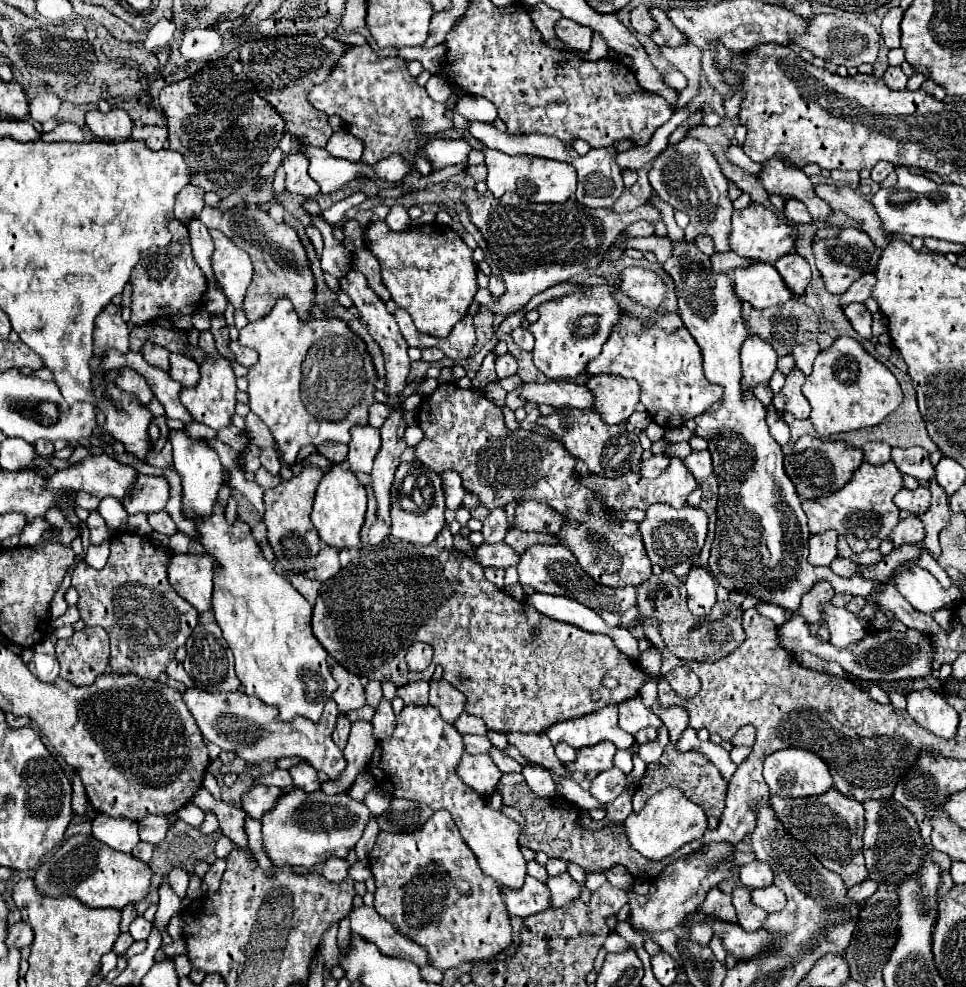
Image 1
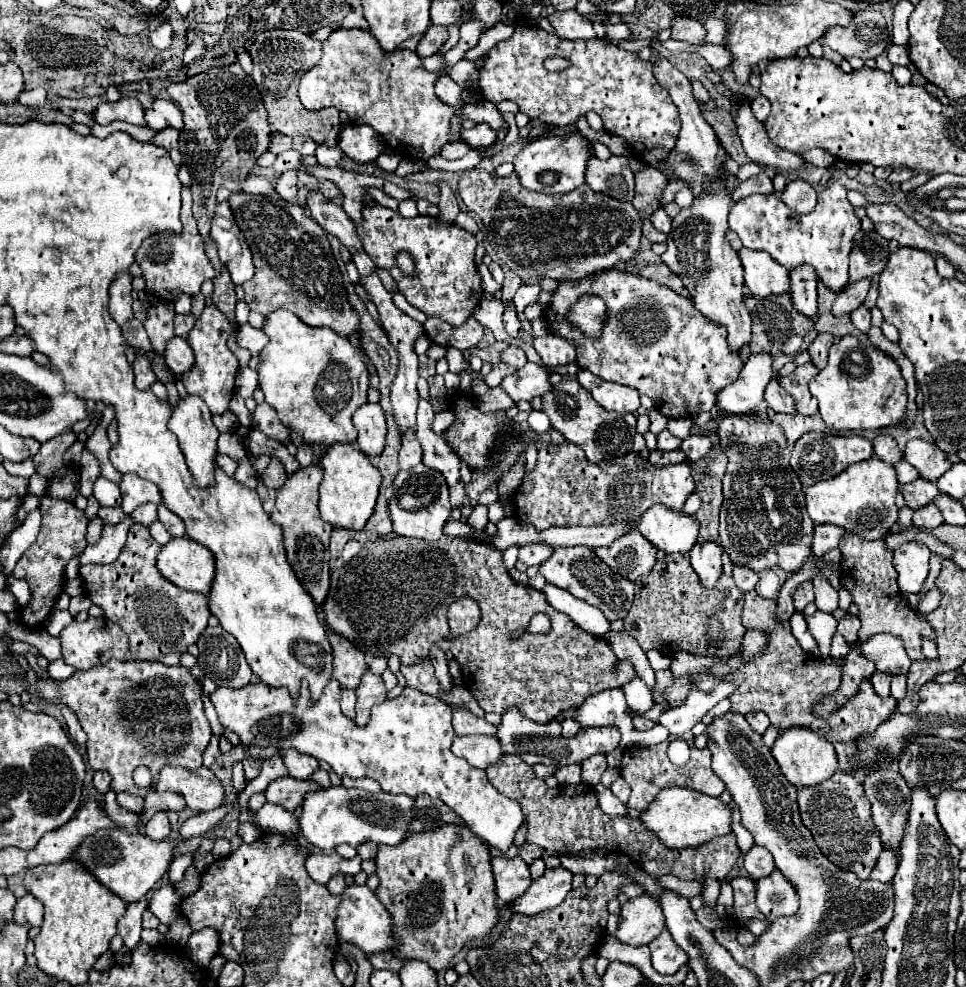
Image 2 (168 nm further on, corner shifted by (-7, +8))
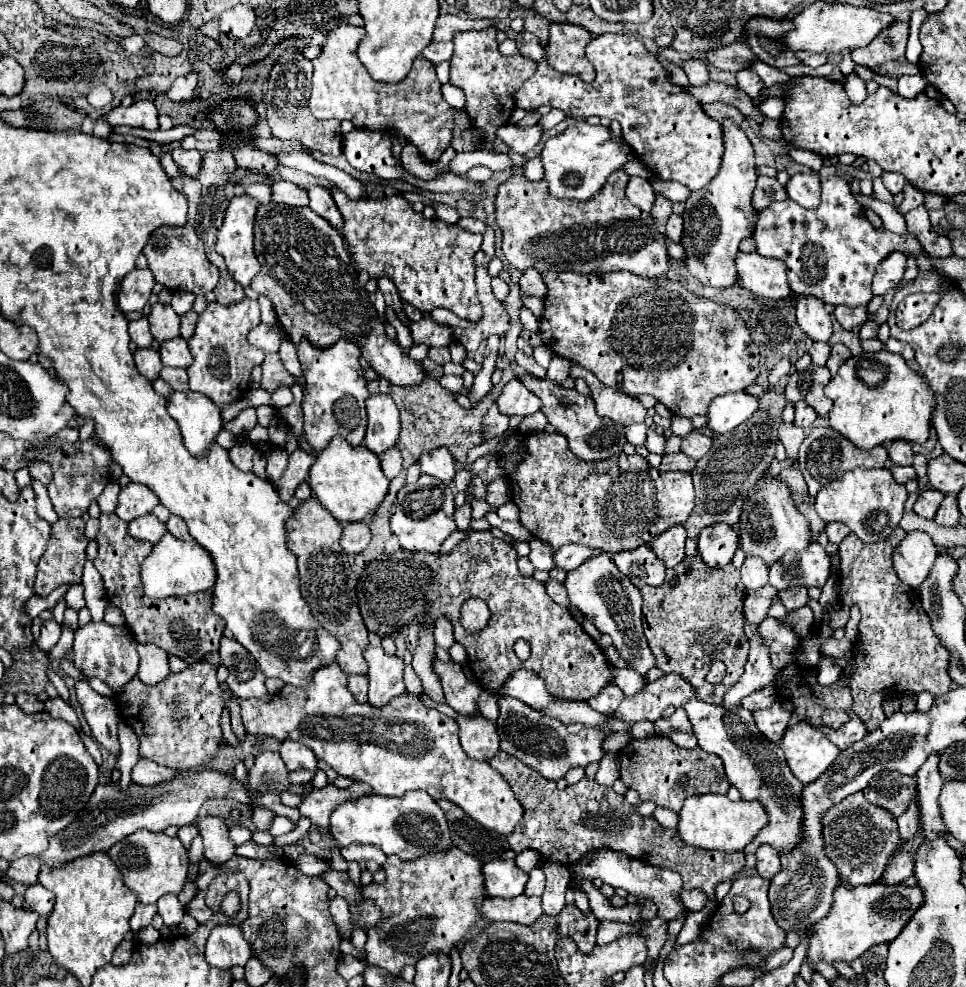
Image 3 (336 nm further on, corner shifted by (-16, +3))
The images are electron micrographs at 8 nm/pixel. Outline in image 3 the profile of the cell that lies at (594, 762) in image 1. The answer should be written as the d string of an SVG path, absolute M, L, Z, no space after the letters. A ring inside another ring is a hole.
M502 696L498 700L498 706L500 718L496 722L496 728L500 736L500 748L510 756L516 756L520 762L528 764L532 770L540 772L548 780L564 778L570 768L586 768L592 762L600 762L604 756L604 742L608 734L600 728L582 728L578 734L570 734L566 732L566 726L560 724L560 720L544 716L532 706L510 696Z

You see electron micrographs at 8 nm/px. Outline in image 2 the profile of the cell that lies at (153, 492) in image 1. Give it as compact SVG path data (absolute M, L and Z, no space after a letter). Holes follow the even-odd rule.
M131 473L123 475L119 489L121 489L121 509L125 515L131 515L143 503L159 505L163 501L159 489L151 481L141 479L139 475L131 475Z

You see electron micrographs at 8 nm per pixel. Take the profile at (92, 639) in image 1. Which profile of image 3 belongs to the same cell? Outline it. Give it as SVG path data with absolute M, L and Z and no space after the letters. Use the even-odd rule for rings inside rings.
M88 622L76 630L74 666L88 678L96 676L110 688L122 688L138 670L138 642L126 626L110 626L106 622Z

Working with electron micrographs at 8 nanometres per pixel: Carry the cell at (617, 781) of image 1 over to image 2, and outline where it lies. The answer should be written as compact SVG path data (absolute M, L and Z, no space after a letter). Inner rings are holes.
M619 777L619 779L611 785L611 791L613 791L615 797L619 797L623 803L627 803L627 799L629 799L629 787L627 787L627 783L625 783L623 777Z

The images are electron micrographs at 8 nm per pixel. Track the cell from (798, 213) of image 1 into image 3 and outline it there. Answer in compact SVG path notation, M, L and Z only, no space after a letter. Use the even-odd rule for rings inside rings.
M816 172L794 174L786 184L788 196L806 210L816 210L820 206L820 176Z

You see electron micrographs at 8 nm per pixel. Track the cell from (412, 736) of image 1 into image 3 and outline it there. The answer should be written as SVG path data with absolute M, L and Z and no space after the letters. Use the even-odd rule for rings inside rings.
M336 662L316 670L306 690L284 686L280 692L276 692L268 700L248 698L248 700L238 700L238 704L240 704L242 722L248 734L270 736L270 738L278 738L280 742L288 738L302 742L316 754L318 760L334 768L338 776L348 776L348 778L366 782L374 788L376 794L404 796L404 792L410 792L410 790L424 790L434 800L446 798L454 802L472 820L482 824L486 830L494 830L502 836L512 834L516 824L522 820L524 808L516 800L514 792L508 788L508 782L490 764L476 762L464 756L464 750L460 748L460 742L458 742L456 720L438 712L436 708L424 706L414 694L398 696L396 700L392 700L392 704L386 704L382 710L372 710L368 708L368 704L356 704L356 700L346 688L346 676L344 672L340 672Z

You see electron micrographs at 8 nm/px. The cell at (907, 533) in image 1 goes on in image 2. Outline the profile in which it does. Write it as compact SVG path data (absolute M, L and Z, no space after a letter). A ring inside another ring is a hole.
M931 501L914 512L912 523L920 530L931 530L943 523L943 517L941 511L935 507L934 501Z

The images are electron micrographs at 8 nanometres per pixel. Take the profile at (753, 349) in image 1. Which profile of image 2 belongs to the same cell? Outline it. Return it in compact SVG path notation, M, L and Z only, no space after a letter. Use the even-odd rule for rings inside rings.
M767 353L749 355L739 379L719 391L715 407L723 413L749 413L763 401L763 391L771 381L771 363L773 357Z

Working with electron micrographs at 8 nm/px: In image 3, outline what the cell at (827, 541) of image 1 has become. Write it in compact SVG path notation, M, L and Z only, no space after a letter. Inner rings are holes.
M840 522L826 524L826 536L828 536L830 544L840 544L848 534L850 534L850 530L846 524L840 524Z

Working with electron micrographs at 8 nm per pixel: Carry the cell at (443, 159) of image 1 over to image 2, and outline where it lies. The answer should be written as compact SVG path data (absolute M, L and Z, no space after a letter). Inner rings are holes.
M477 123L473 129L463 131L463 139L473 147L489 147L497 141L497 131L487 123Z

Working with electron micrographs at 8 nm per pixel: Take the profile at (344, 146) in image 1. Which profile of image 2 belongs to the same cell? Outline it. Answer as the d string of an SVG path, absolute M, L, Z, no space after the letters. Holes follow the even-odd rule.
M347 123L339 133L339 149L359 163L375 163L375 159L385 151L385 141L367 125Z

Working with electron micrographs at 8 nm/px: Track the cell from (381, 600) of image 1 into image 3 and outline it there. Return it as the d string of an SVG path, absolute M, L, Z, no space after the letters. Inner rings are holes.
M468 532L468 536L448 554L408 552L404 548L398 548L392 556L366 564L362 576L358 578L356 594L358 594L360 616L372 638L374 636L384 638L384 636L394 636L402 632L408 624L416 622L416 614L420 612L426 612L424 620L420 622L422 628L432 628L440 616L448 618L454 626L454 640L462 644L468 654L468 666L476 678L476 684L490 694L500 696L506 680L516 670L534 672L538 678L546 682L546 690L554 698L562 698L562 700L586 702L614 680L614 668L608 664L604 650L582 630L582 624L568 612L568 608L560 608L556 602L550 600L544 584L536 582L534 578L526 578L518 572L516 552L512 544L494 538L490 532ZM468 598L482 598L492 612L488 626L478 634L468 634L460 626L460 604L462 600L468 600ZM518 638L524 638L530 642L532 650L528 660L518 660L516 654L512 652L512 644Z

